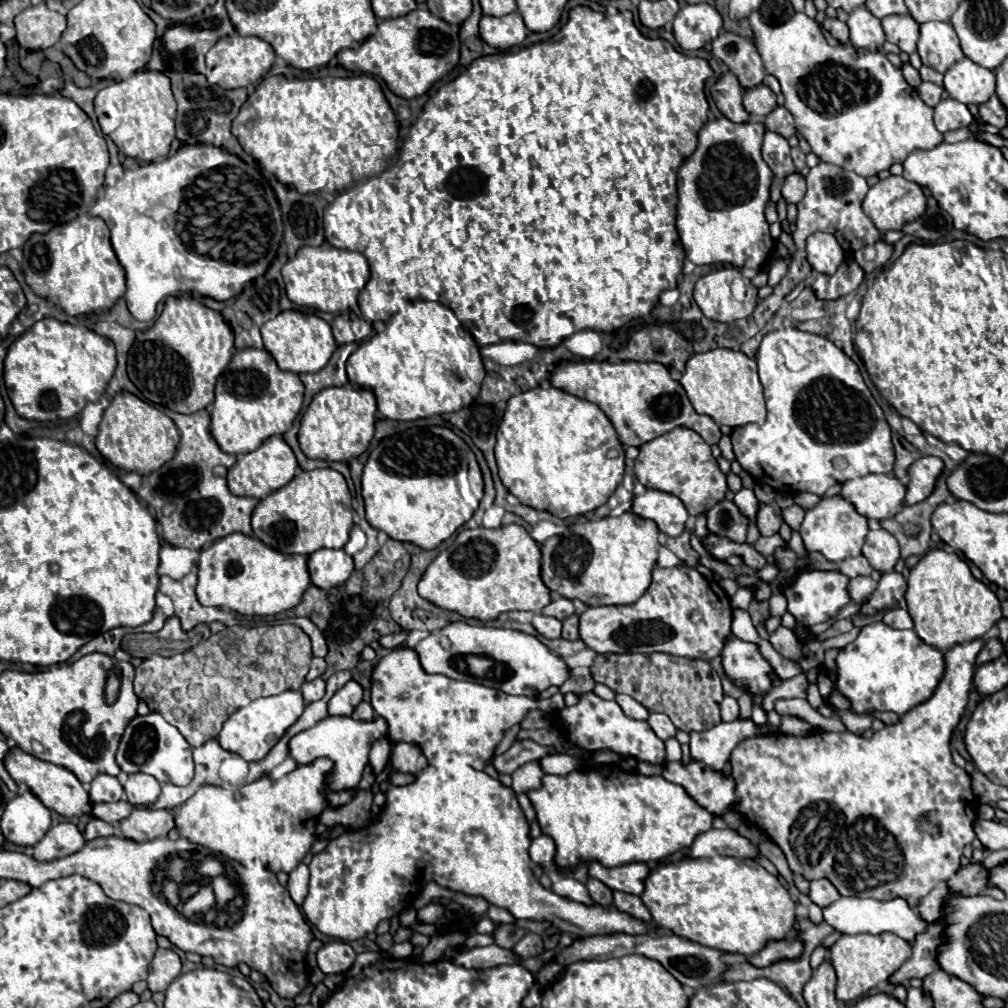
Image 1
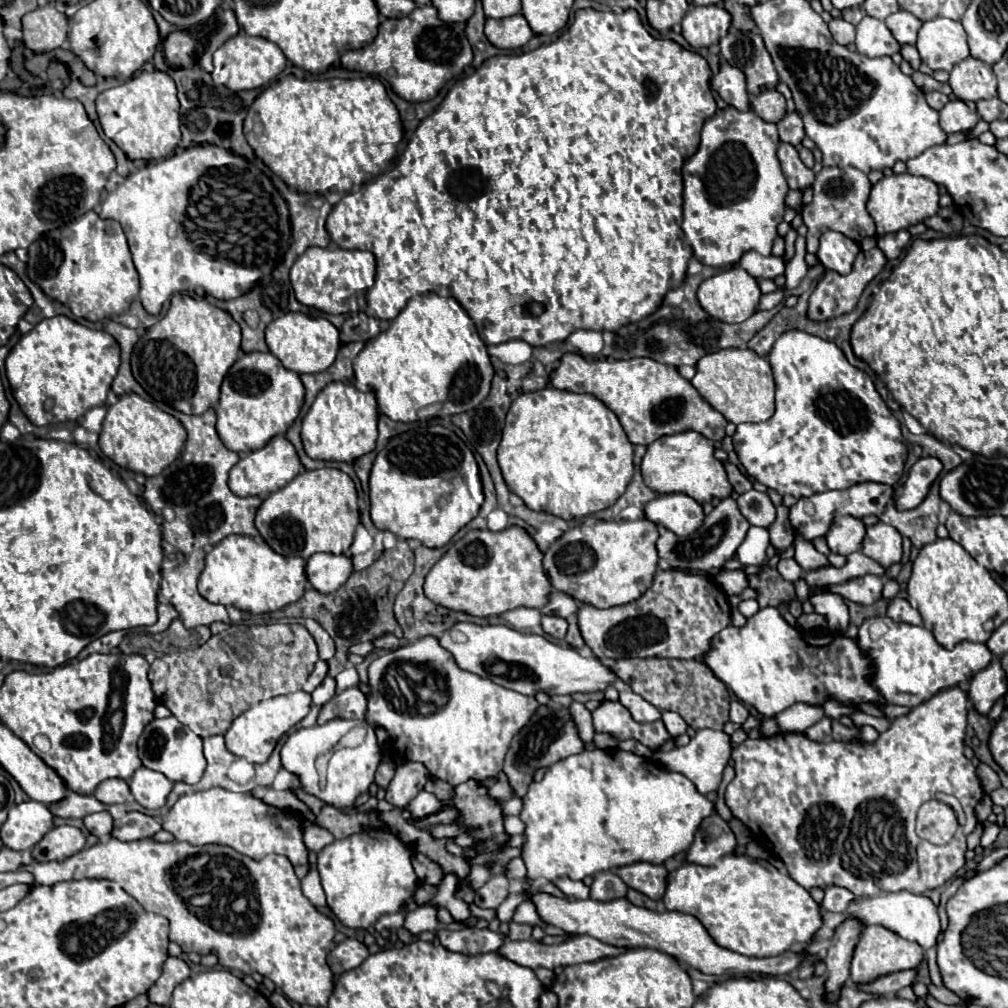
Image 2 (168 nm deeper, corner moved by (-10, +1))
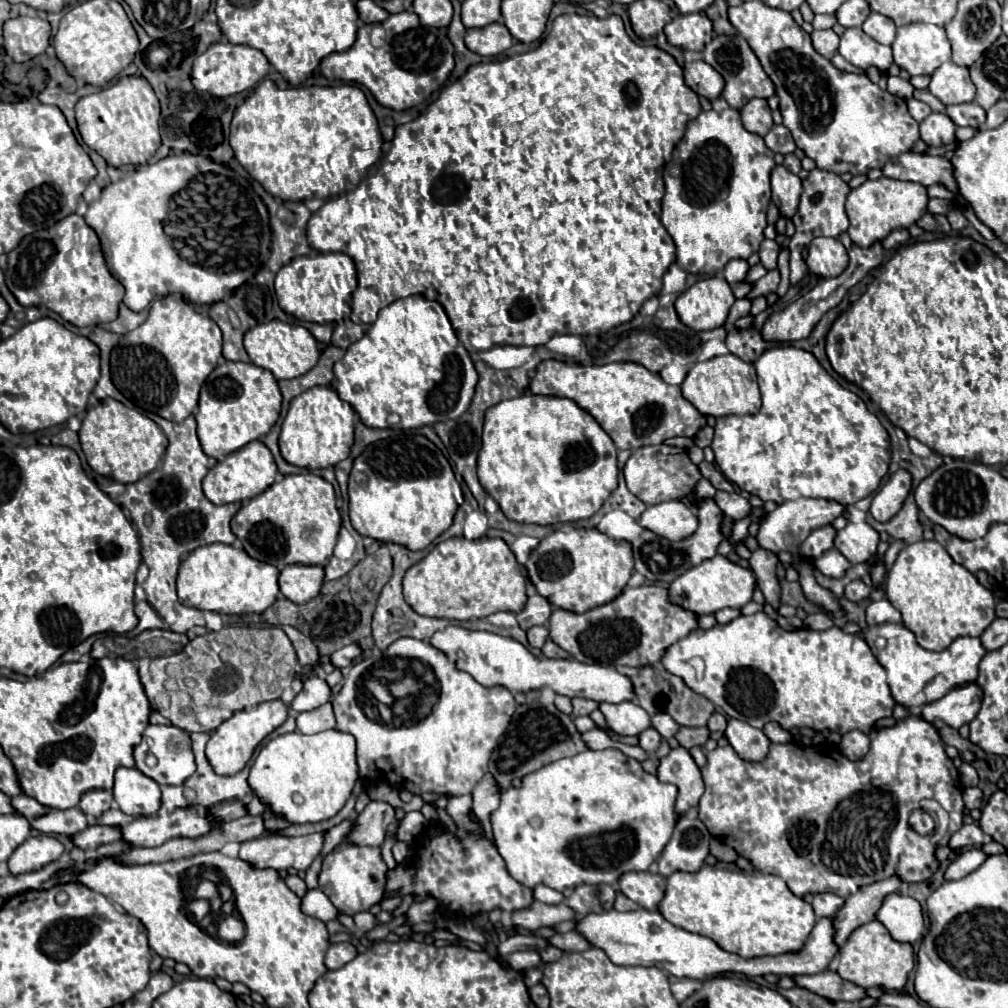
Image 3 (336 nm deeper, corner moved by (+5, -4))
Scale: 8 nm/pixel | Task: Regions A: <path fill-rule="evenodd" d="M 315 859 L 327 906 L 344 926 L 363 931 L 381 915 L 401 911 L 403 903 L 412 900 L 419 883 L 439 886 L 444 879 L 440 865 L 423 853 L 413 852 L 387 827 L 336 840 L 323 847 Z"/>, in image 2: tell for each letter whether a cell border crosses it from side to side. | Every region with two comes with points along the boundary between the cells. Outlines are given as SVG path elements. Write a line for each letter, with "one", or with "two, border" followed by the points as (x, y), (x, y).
A: two, border (413, 852), (410, 862), (419, 882)

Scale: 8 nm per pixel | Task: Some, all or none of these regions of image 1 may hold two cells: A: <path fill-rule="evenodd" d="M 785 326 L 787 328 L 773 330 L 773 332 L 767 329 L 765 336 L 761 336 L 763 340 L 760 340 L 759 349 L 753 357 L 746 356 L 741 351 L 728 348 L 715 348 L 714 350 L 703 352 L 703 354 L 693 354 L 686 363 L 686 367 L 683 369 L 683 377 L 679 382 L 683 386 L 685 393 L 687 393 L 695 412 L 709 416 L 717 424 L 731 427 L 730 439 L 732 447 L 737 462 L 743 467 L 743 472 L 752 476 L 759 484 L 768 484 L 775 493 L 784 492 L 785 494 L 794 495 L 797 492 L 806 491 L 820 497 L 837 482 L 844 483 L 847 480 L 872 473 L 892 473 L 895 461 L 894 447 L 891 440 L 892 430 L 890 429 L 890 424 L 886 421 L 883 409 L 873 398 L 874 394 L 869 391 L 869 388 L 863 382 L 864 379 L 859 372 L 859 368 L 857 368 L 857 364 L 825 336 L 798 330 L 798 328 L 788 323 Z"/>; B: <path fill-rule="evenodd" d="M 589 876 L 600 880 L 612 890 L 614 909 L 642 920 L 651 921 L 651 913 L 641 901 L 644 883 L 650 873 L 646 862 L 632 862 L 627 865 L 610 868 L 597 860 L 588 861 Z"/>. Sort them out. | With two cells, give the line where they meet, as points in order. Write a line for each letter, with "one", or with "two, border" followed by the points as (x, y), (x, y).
A: two, border (753, 356), (763, 388), (765, 419), (762, 423), (749, 422), (731, 428)
B: two, border (612, 891), (635, 893), (640, 897)

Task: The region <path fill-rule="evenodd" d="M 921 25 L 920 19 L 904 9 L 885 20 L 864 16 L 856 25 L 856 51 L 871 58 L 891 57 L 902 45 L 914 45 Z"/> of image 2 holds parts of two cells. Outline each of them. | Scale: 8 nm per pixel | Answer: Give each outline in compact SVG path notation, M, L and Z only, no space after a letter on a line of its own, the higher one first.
M904 9L888 15L884 23L896 41L899 41L901 45L914 45L917 40L919 28L923 25L920 19L917 19L917 17L909 13L909 11L904 11Z
M864 16L856 25L854 45L857 53L867 57L891 57L897 53L902 45L893 37L884 20Z

